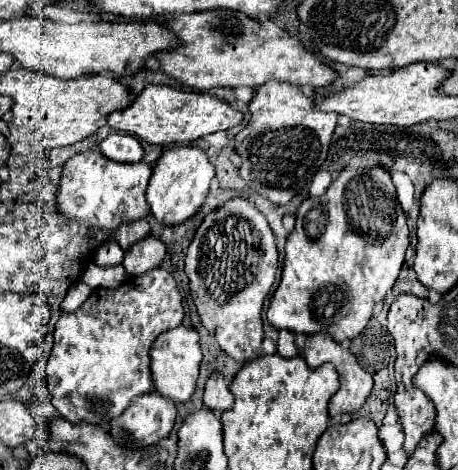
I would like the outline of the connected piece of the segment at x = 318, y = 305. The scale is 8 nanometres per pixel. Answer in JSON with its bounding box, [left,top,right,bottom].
[267,168,409,342]

